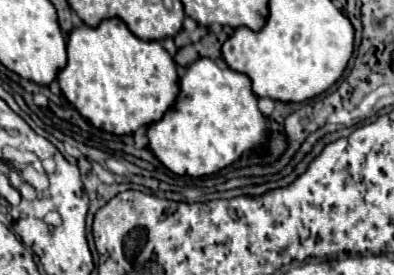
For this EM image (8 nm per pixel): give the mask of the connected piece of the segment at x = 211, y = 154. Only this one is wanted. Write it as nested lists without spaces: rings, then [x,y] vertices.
[[[200,58],[180,76],[178,88],[180,94],[174,106],[162,120],[146,128],[150,150],[174,174],[210,176],[264,140],[264,114],[256,106],[248,76],[226,66],[220,68],[210,58]]]

